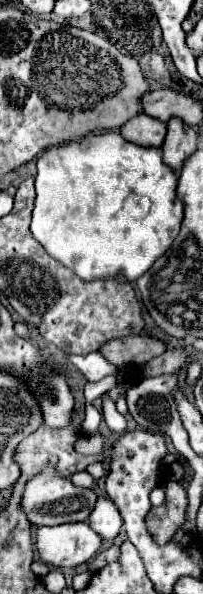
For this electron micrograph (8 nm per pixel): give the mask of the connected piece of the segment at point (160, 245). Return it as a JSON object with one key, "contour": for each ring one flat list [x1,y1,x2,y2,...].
{"contour":[[119,132,89,134,81,140,47,148,37,160,35,188,33,238,83,280,113,278,117,274,123,274,129,282,137,280,169,250,183,220,183,202,175,196,177,176,163,164,161,148,141,148,127,142]]}

